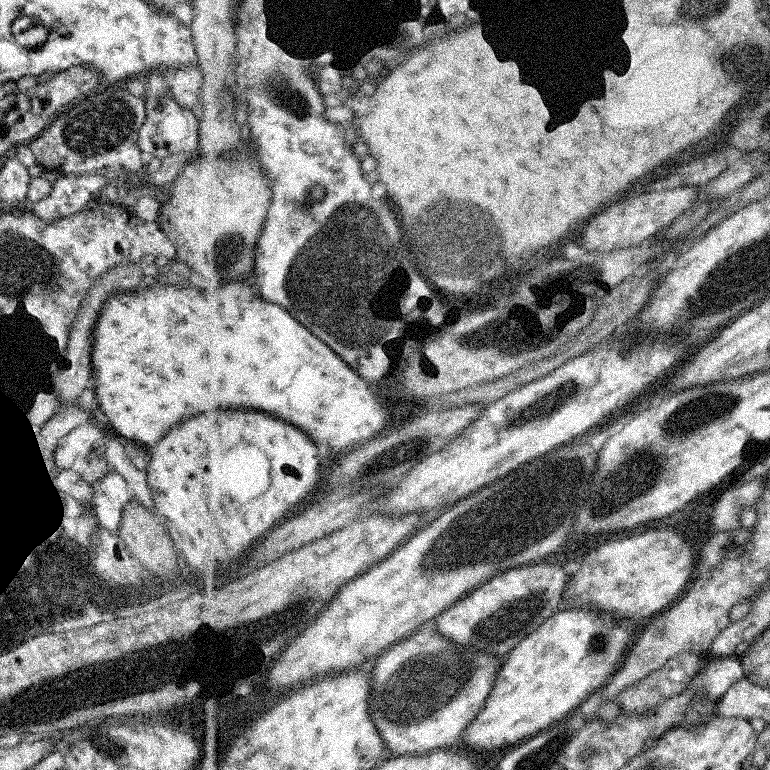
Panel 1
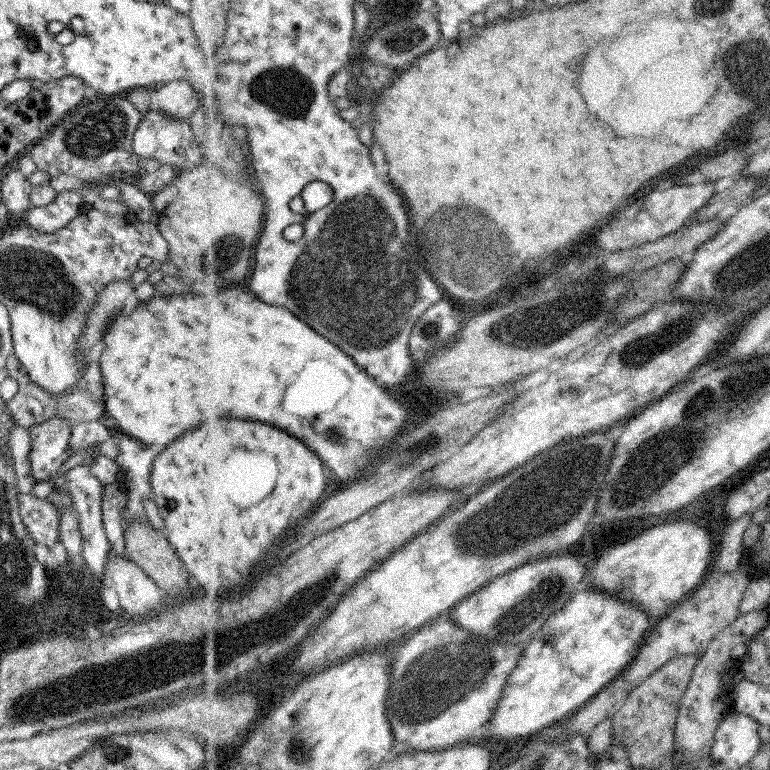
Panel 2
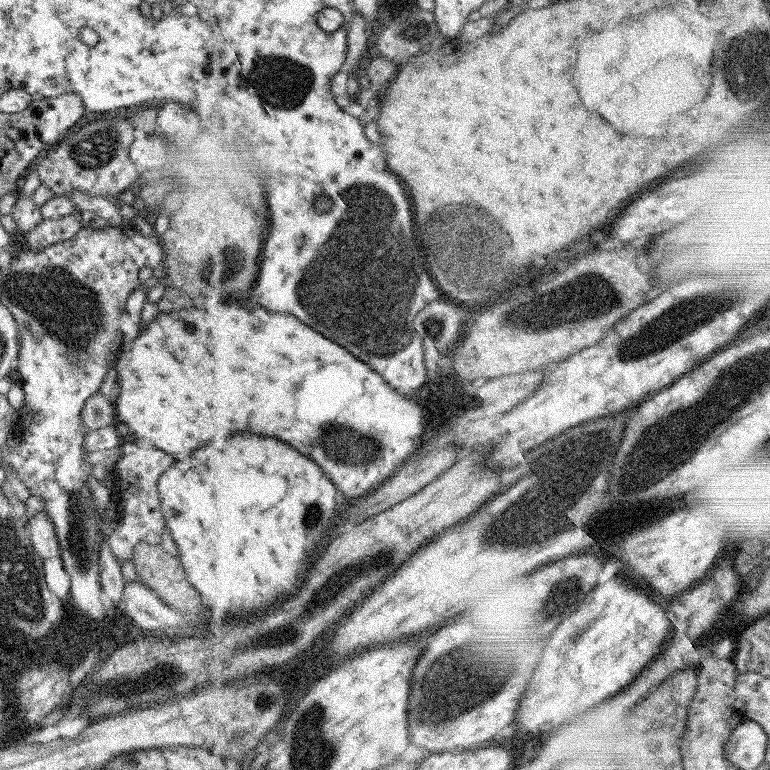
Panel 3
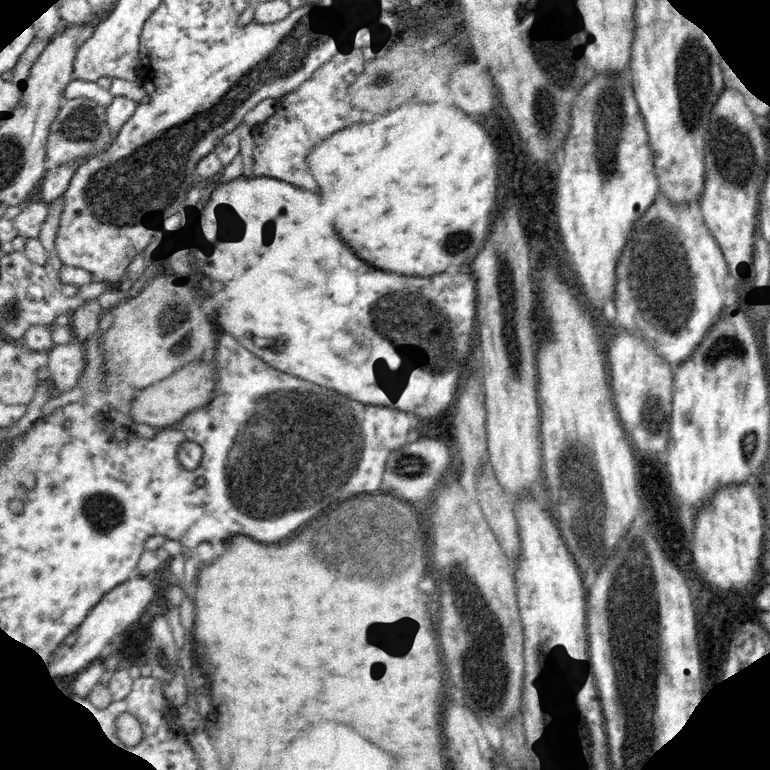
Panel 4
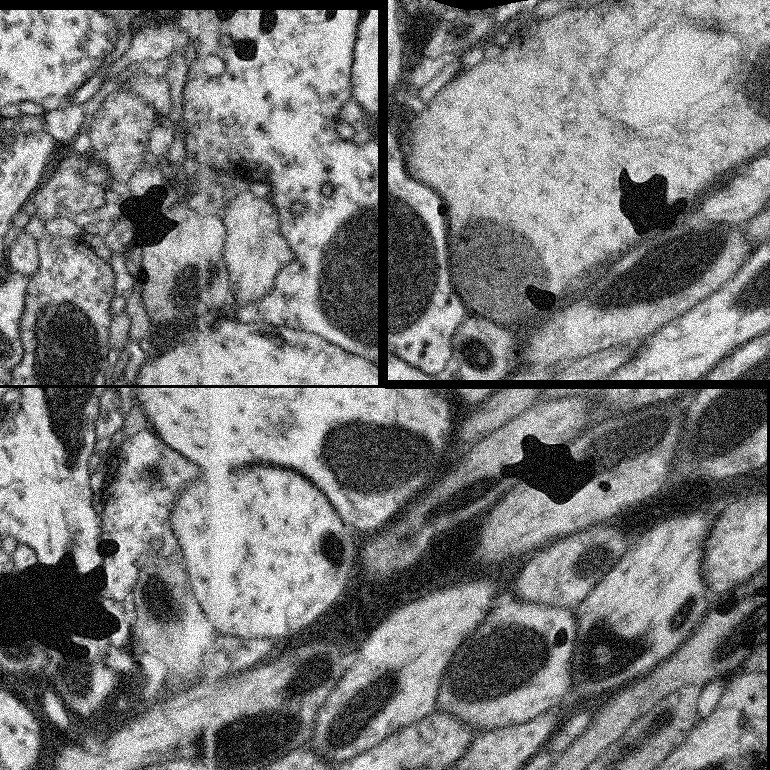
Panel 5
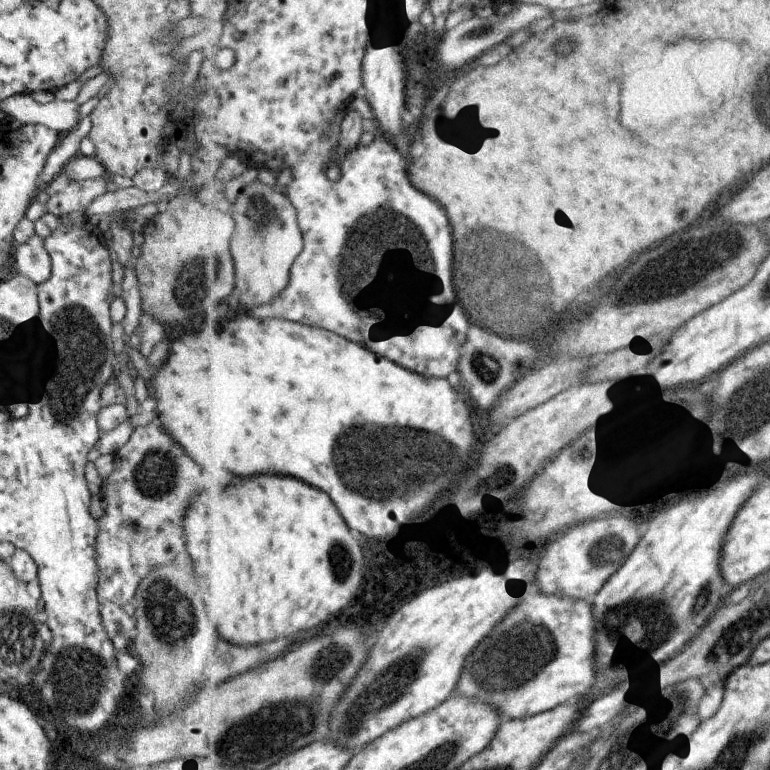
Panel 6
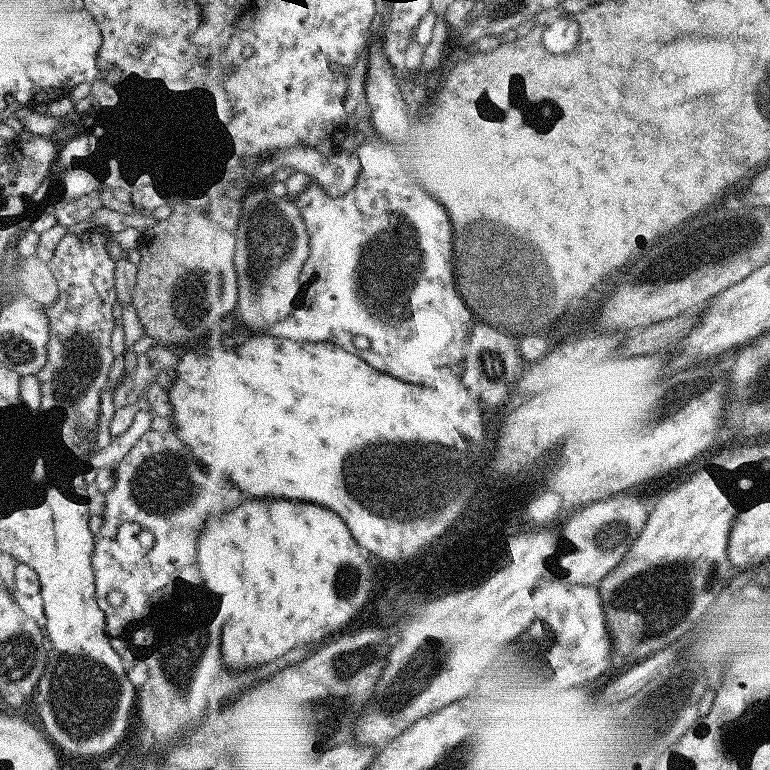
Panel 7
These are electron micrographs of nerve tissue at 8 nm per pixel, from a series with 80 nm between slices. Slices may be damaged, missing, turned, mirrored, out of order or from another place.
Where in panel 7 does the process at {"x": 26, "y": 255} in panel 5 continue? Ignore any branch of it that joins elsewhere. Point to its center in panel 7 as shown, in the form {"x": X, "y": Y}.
{"x": 34, "y": 276}

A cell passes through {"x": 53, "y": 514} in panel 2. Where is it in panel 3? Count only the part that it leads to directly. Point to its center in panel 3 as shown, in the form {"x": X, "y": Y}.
{"x": 41, "y": 532}

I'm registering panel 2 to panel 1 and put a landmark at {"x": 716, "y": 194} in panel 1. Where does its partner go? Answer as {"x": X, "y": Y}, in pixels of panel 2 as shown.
{"x": 716, "y": 194}

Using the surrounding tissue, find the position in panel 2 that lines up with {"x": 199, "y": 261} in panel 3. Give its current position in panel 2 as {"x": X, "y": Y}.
{"x": 193, "y": 254}

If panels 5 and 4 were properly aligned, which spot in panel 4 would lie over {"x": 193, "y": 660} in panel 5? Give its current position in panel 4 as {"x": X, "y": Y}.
{"x": 460, "y": 61}

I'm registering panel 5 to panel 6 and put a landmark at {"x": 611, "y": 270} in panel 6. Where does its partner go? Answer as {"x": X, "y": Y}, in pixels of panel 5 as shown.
{"x": 613, "y": 264}

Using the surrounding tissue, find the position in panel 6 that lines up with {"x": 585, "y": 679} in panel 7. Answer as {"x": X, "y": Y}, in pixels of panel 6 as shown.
{"x": 589, "y": 689}

